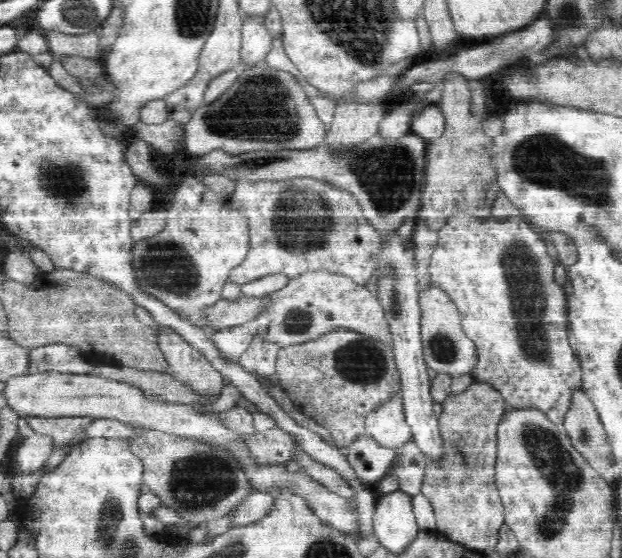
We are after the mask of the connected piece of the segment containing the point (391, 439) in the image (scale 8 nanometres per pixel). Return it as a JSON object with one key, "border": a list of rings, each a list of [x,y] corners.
{"border":[[[395,391],[379,401],[365,420],[366,432],[383,446],[399,448],[413,438],[406,422],[403,392]]]}

